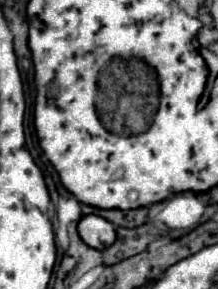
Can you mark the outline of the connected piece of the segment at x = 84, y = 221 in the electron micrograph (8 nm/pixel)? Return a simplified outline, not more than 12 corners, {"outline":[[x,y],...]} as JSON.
{"outline":[[95,214],[83,216],[77,232],[87,246],[115,242],[115,226]]}

